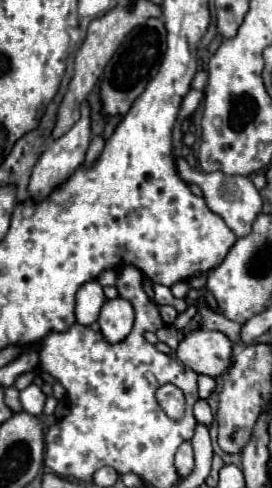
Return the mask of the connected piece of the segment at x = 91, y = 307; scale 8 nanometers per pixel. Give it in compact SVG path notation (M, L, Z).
M93 280L79 288L75 296L75 318L83 326L91 326L99 318L99 310L105 304L103 288Z

